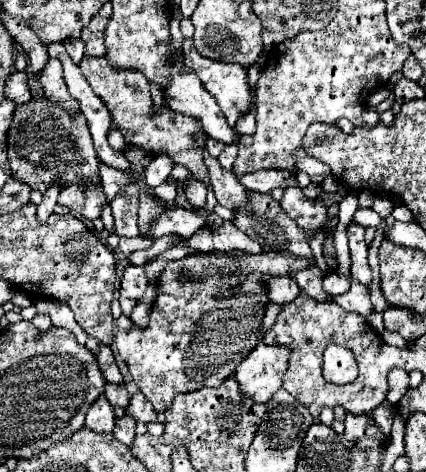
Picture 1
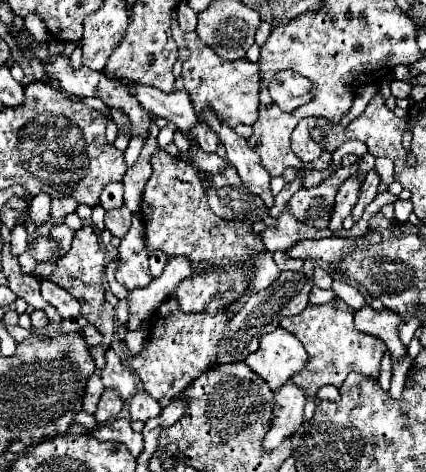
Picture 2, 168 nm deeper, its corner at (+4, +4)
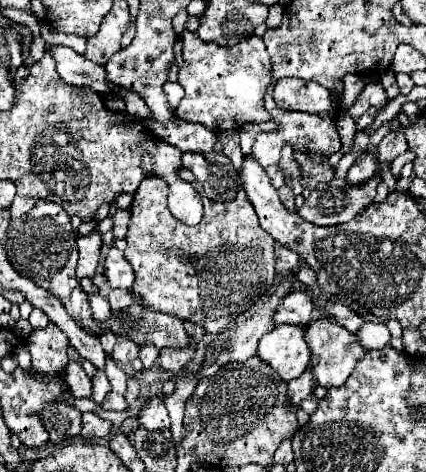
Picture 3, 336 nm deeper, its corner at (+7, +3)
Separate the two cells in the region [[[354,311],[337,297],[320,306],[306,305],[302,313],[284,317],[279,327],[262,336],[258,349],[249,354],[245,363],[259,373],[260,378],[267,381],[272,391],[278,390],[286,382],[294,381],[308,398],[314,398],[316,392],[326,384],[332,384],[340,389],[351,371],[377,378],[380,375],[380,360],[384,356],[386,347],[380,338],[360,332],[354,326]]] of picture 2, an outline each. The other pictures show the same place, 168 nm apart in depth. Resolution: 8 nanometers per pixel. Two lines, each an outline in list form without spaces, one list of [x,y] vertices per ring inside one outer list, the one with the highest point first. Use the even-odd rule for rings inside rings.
[[[334,297],[327,304],[306,305],[302,313],[284,317],[279,323],[279,327],[292,333],[308,352],[305,368],[291,378],[308,398],[314,398],[316,392],[326,384],[340,389],[351,371],[375,378],[380,375],[380,360],[386,348],[384,342],[376,336],[360,332],[354,326],[354,311],[344,301]]]
[[[276,327],[260,338],[258,349],[249,354],[245,363],[276,391],[301,372],[308,359],[301,342],[288,330]]]

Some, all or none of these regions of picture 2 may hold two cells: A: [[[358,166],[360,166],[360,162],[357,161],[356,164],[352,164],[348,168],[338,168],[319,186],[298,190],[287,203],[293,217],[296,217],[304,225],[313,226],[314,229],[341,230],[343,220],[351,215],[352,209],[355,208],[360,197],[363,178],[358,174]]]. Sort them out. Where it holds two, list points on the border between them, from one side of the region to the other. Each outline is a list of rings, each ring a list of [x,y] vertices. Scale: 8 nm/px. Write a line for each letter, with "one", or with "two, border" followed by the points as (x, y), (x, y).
A: two, border (357, 173), (350, 175), (337, 189), (333, 210), (329, 219), (329, 227)

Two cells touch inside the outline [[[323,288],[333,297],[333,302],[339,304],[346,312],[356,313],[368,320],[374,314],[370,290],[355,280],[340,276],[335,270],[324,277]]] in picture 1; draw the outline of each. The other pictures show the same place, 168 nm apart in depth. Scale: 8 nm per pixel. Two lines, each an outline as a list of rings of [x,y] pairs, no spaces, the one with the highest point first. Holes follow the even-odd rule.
[[[335,270],[331,273],[327,273],[324,277],[323,288],[329,292],[330,295],[340,296],[345,292],[348,292],[348,289],[351,287],[351,278],[346,276],[340,276]]]
[[[351,280],[351,287],[348,292],[340,296],[333,296],[333,302],[339,304],[346,312],[356,313],[368,320],[371,314],[374,314],[374,306],[372,306],[370,290],[368,287],[362,286],[355,280]]]

